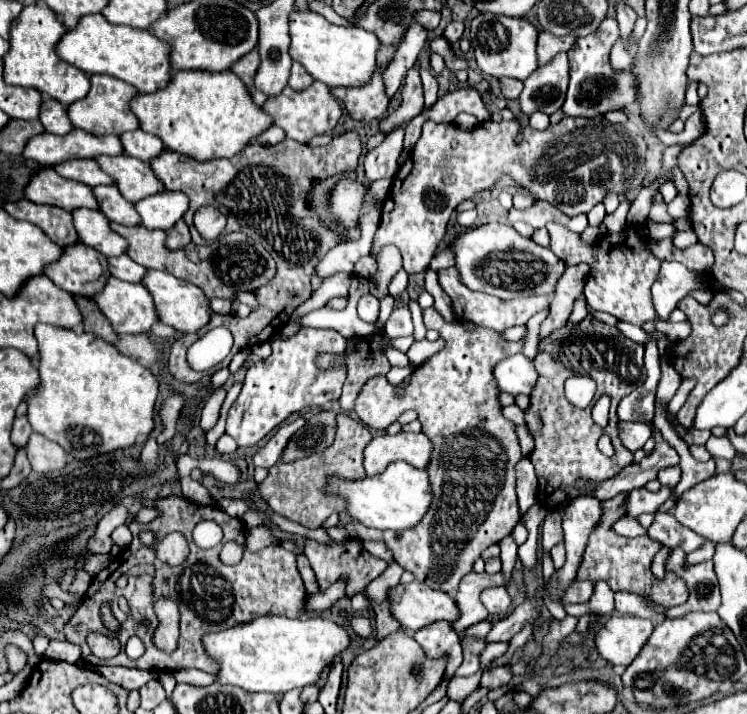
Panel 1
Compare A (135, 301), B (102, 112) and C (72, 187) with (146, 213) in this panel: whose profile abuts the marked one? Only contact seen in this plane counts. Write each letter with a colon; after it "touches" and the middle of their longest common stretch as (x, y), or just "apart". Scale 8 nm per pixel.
A: apart
B: apart
C: apart

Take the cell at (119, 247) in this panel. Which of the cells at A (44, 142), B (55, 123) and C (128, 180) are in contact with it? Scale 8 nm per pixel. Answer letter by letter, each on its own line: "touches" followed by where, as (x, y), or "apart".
A: apart
B: apart
C: apart

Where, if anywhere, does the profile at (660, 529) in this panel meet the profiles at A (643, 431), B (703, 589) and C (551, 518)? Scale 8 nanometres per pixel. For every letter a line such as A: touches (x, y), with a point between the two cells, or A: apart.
A: apart
B: touches (681, 549)
C: apart

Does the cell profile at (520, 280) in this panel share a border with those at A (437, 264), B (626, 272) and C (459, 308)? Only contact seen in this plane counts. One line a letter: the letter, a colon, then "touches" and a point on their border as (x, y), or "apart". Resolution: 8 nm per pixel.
A: touches (453, 253)
B: touches (557, 256)
C: touches (491, 293)

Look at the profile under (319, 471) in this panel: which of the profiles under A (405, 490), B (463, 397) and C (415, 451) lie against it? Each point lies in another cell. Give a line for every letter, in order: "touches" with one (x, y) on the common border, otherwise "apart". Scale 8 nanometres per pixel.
A: touches (339, 478)
B: touches (360, 421)
C: touches (362, 457)

